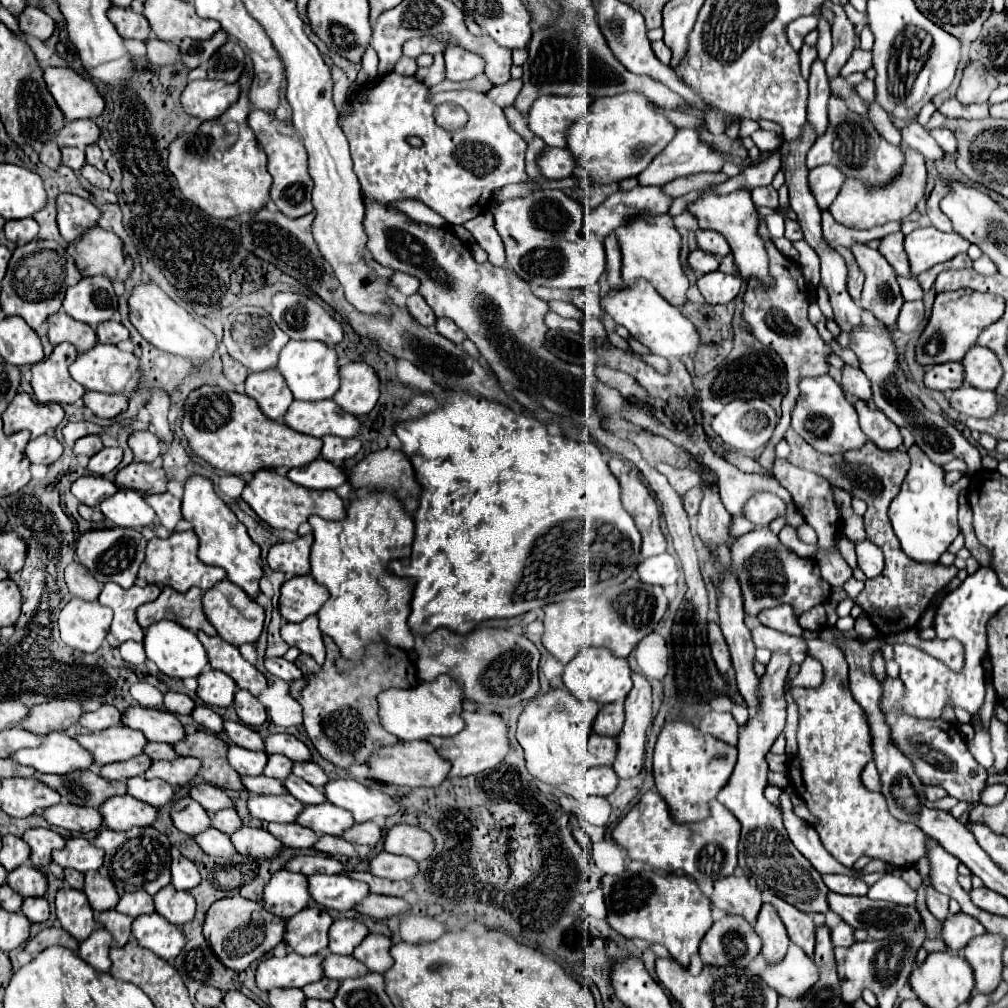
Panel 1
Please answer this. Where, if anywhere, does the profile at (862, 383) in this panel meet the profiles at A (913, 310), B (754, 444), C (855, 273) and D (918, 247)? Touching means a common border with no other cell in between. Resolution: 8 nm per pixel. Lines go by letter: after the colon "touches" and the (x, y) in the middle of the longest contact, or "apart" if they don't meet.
A: apart
B: apart
C: apart
D: apart

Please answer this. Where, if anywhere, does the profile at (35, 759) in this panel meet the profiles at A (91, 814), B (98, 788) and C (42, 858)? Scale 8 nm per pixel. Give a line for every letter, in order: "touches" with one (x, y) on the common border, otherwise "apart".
A: apart
B: touches (63, 773)
C: apart

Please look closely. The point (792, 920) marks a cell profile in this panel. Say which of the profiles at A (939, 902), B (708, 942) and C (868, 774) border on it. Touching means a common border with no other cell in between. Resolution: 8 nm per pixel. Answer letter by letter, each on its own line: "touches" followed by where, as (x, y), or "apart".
A: apart
B: apart
C: apart

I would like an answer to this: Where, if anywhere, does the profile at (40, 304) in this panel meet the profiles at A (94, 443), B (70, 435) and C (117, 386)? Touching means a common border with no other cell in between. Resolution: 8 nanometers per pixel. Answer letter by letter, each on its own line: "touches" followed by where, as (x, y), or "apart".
A: apart
B: apart
C: apart

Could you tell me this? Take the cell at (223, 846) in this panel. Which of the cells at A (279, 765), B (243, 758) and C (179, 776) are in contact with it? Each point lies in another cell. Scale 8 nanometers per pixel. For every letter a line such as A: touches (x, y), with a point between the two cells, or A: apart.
A: apart
B: apart
C: apart

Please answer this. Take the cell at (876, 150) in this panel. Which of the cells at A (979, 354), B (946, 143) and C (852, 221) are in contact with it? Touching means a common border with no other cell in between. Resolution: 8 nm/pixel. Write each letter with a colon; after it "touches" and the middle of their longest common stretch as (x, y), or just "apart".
A: apart
B: apart
C: touches (887, 181)

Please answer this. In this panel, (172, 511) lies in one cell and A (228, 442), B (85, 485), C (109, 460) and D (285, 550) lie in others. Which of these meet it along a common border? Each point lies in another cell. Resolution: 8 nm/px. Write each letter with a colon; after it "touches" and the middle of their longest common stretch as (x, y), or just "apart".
A: apart
B: apart
C: apart
D: apart

